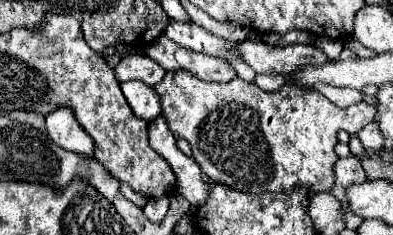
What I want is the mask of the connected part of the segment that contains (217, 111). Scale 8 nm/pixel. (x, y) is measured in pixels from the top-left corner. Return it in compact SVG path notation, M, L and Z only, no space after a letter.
M186 70L166 72L166 76L154 86L162 102L162 116L168 122L168 128L174 136L186 138L192 148L194 160L200 164L202 172L220 184L226 184L236 190L260 194L260 192L282 192L292 186L306 186L312 192L324 192L334 186L334 164L338 156L334 154L334 144L338 142L336 134L345 130L357 134L372 118L374 106L366 102L352 104L348 108L338 108L330 104L320 92L304 90L298 86L282 86L276 92L264 92L254 82L240 78L230 80L228 84L214 84L194 78Z

